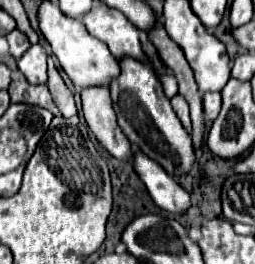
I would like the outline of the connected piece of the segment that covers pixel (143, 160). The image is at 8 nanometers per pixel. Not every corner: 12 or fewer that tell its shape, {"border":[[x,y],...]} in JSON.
{"border":[[135,151],[133,167],[159,209],[189,211],[189,193],[157,161]]}

